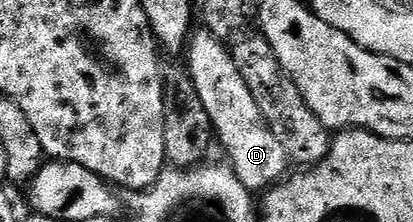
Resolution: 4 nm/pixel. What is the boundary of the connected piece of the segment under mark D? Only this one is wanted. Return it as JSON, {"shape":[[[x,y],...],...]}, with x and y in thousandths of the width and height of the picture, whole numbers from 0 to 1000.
{"shape":[[[475,140],[460,171],[453,257],[455,329],[465,342],[462,396],[479,410],[489,482],[506,523],[530,649],[542,649],[542,671],[552,685],[547,707],[574,806],[603,860],[646,860],[690,811],[702,761],[692,680],[683,644],[673,644],[663,590],[654,590],[634,500],[625,500],[625,464],[615,464],[615,428],[605,419],[596,356],[586,356],[554,207],[530,185],[516,149]]]}

